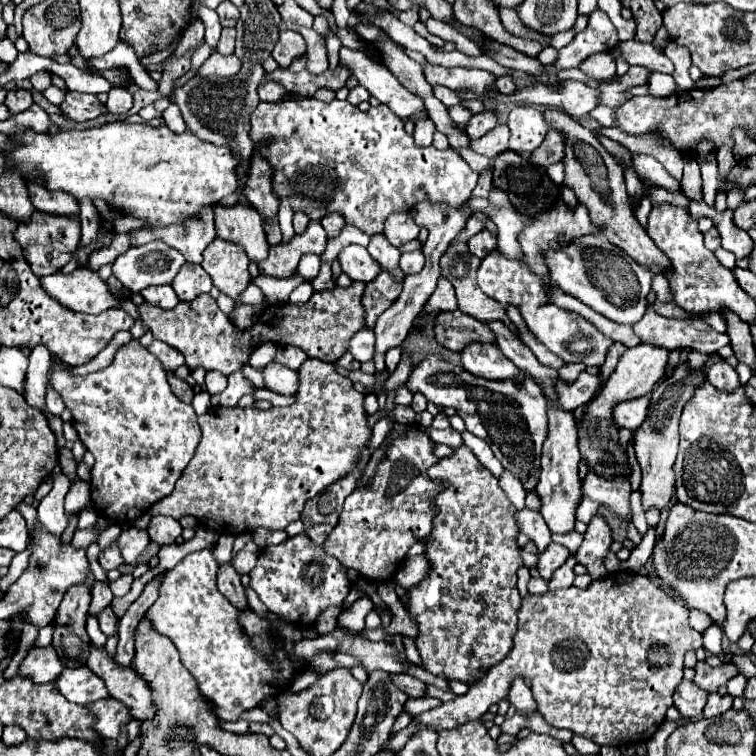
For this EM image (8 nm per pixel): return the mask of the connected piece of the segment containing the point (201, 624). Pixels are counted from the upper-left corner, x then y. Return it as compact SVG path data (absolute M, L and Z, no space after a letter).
M199 550L187 554L173 570L167 572L165 580L159 586L157 602L145 612L145 618L153 624L159 634L165 634L181 654L183 666L197 680L199 690L217 704L219 720L239 720L241 712L247 708L255 708L265 696L275 696L281 688L287 688L293 682L293 676L299 672L299 658L293 654L293 644L285 640L273 640L277 646L275 660L267 660L267 656L251 650L247 636L243 634L237 622L237 608L217 590L217 582L213 580L213 572L219 570L211 550Z

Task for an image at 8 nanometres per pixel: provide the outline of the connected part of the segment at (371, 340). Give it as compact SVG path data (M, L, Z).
M371 328L359 330L351 340L349 340L349 352L353 354L355 360L367 362L373 358L373 346L375 346L375 336Z

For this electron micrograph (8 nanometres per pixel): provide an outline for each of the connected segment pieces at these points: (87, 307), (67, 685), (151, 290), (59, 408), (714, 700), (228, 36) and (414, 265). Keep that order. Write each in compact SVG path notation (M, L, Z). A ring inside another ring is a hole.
M77 268L69 274L57 270L55 274L41 276L41 286L51 298L75 312L101 314L109 308L117 308L117 298L109 294L107 282L103 282L97 272L85 268Z
M87 666L65 668L65 672L55 680L55 684L69 702L91 704L103 698L111 698L105 682Z
M161 284L161 286L149 286L145 290L141 290L145 302L153 304L153 306L159 306L159 308L173 308L177 306L179 298L173 290L171 284Z
M47 388L47 410L51 414L57 414L57 416L65 410L65 404L61 402L61 396L55 390L49 390L49 388Z
M711 694L711 696L707 698L705 708L703 708L703 716L705 716L705 718L715 718L715 716L727 712L727 710L731 708L731 704L733 704L733 698L731 698L729 694L727 694L727 696Z
M223 28L217 50L221 54L233 54L233 46L235 46L235 28Z
M415 250L415 252L405 252L401 254L401 260L399 260L399 266L403 270L403 274L417 274L423 266L425 266L425 256L421 250Z

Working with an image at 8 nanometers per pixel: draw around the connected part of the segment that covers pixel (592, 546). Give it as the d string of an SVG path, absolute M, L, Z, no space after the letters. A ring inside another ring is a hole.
M599 514L593 516L593 520L589 522L589 528L585 532L583 544L573 554L575 560L587 568L587 574L591 576L591 580L601 580L607 576L607 568L603 562L605 562L611 542L613 542L611 530L605 524L605 520Z

